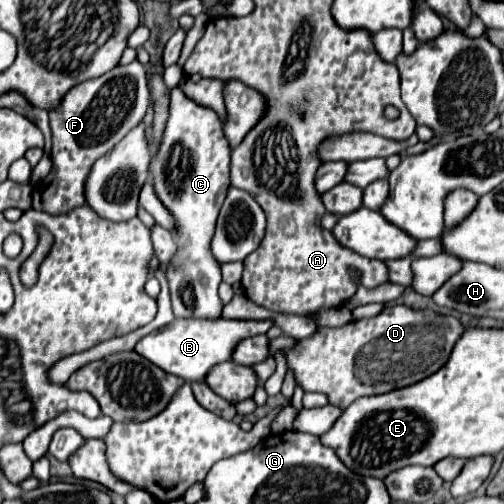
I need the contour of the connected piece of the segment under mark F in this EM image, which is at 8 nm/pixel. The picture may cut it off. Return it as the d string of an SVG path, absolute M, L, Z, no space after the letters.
M137 60L125 66L115 66L113 70L105 72L99 78L85 80L77 86L73 86L59 102L57 108L49 112L49 122L51 122L51 132L53 132L53 148L51 148L51 160L53 160L53 170L51 174L41 180L39 184L33 186L33 208L47 212L51 216L67 214L79 206L85 204L85 180L103 154L107 154L123 136L135 128L145 112L149 108L149 90L147 90L147 76L145 76L145 66L139 64Z

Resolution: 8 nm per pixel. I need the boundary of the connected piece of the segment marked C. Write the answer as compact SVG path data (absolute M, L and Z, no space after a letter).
M171 88L171 112L159 152L151 160L151 174L157 196L173 212L177 220L177 256L167 268L171 302L175 318L215 320L223 314L223 302L217 294L221 282L221 266L213 258L209 242L215 232L219 208L229 192L229 160L231 148L225 140L223 124L215 110L187 98L181 88Z

